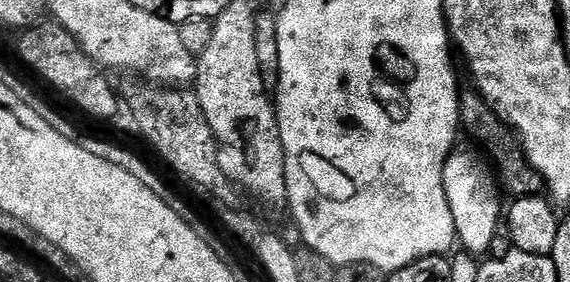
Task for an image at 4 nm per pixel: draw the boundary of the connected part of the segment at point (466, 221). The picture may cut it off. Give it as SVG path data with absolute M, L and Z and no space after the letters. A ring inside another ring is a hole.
M457 145L445 162L444 188L452 210L455 235L461 247L474 256L489 253L492 237L502 220L500 188L493 167L477 148ZM475 148L475 149L474 149ZM486 159L486 160L485 160ZM494 175L494 176L493 176Z

